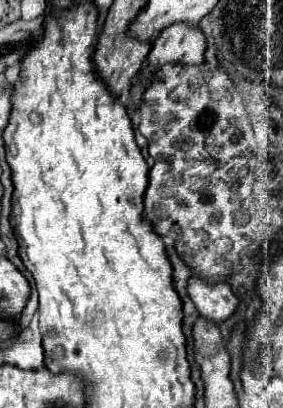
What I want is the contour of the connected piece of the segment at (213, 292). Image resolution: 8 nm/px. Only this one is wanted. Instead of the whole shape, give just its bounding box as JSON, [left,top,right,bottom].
[187,276,239,322]

